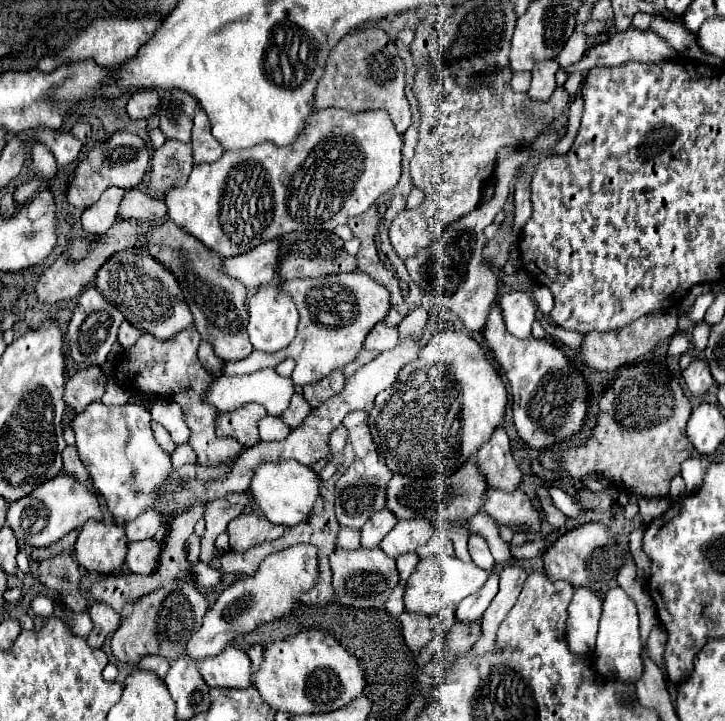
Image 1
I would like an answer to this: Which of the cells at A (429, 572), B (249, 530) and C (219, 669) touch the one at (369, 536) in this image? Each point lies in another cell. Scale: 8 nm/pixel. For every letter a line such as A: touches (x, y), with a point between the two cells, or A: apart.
A: apart
B: apart
C: apart

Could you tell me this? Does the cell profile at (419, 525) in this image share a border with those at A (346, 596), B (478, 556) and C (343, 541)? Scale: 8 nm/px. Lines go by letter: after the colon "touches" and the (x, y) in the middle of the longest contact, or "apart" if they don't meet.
A: touches (386, 553)
B: apart
C: apart

